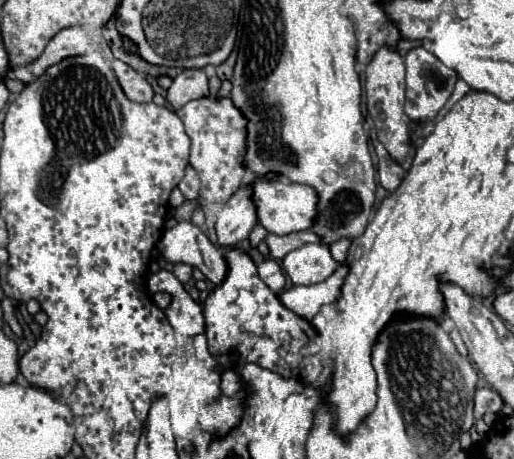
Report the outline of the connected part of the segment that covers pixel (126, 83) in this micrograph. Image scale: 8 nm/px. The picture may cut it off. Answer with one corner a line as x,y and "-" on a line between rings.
118,59
112,63
112,69
114,69
116,77
118,77
118,83
120,83
124,95
130,101
134,101
134,103
148,103
148,101
152,101
152,97
154,97
152,85
146,81
146,77
142,73
134,71
132,67
128,67
126,63
122,63

